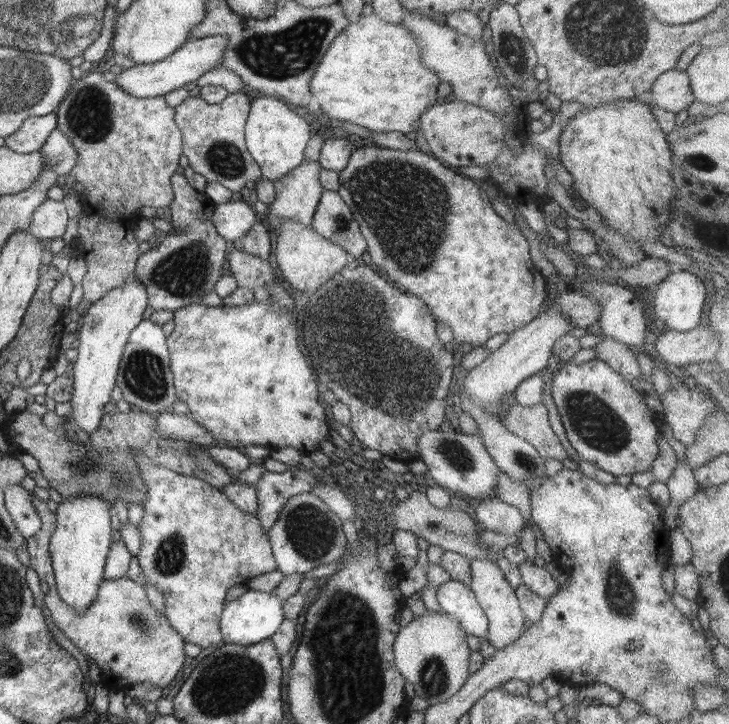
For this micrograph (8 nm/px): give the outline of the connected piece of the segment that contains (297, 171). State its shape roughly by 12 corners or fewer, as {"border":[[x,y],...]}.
{"border":[[301,161],[272,181],[267,221],[310,226],[324,189],[321,165]]}

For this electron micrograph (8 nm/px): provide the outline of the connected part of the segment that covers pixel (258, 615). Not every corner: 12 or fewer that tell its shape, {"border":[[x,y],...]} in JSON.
{"border":[[247,590],[225,602],[220,644],[267,640],[283,622],[282,602]]}

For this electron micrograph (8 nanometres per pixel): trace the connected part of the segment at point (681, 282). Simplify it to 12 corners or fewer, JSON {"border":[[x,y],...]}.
{"border":[[673,269],[651,303],[661,326],[699,325],[705,288],[697,274]]}

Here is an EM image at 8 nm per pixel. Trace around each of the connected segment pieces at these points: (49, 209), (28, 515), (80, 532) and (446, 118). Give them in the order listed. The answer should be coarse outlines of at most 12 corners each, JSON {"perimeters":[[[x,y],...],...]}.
{"perimeters":[[[45,199],[26,230],[42,243],[59,241],[67,214],[63,202]],[[20,483],[2,491],[6,512],[21,538],[41,528],[32,494]],[[99,497],[58,505],[48,551],[57,596],[97,597],[113,509]],[[462,101],[419,117],[433,157],[456,169],[485,166],[505,126]]]}

